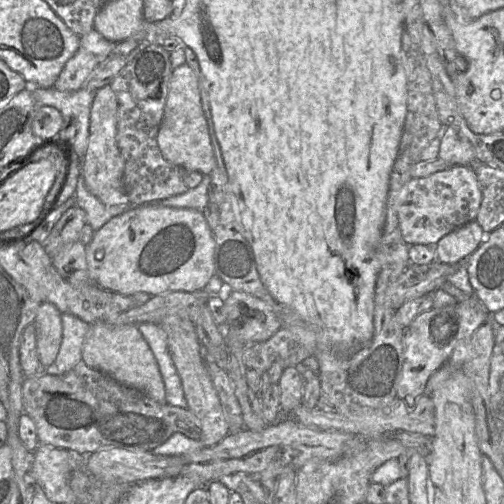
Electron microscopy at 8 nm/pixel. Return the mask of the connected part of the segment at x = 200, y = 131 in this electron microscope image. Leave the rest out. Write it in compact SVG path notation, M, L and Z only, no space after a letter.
M187 64L172 70L163 119L157 134L158 147L166 160L188 170L210 175L216 166L215 132L205 79L202 92L199 79Z

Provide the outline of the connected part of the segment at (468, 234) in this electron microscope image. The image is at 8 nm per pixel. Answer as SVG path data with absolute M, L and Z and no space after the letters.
M468 222L441 238L436 260L445 264L463 263L480 246L486 234L476 222Z

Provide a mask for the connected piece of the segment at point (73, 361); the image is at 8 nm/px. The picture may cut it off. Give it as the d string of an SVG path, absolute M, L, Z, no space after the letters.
M70 313L62 314L62 341L55 361L46 367L48 375L63 375L82 361L82 347L91 325Z

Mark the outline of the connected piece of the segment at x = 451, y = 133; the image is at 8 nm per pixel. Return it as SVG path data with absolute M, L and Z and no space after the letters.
M444 127L440 135L439 157L451 166L473 166L475 151L470 142L453 127Z

